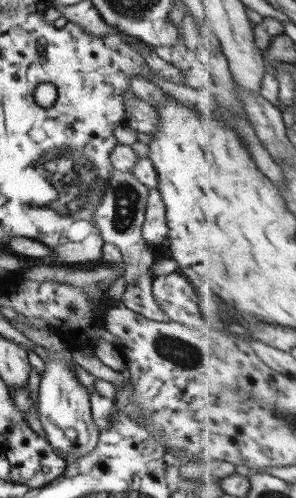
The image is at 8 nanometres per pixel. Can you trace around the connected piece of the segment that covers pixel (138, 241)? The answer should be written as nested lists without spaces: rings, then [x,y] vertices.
[[[113,168],[103,197],[100,198],[100,205],[96,207],[96,213],[92,219],[96,220],[104,242],[115,244],[120,249],[123,262],[126,264],[125,272],[122,274],[126,285],[122,304],[150,320],[160,322],[167,318],[167,314],[161,310],[153,295],[154,278],[151,266],[154,264],[155,258],[142,236],[142,224],[145,220],[148,197],[149,188],[144,186],[131,171],[120,172]]]

